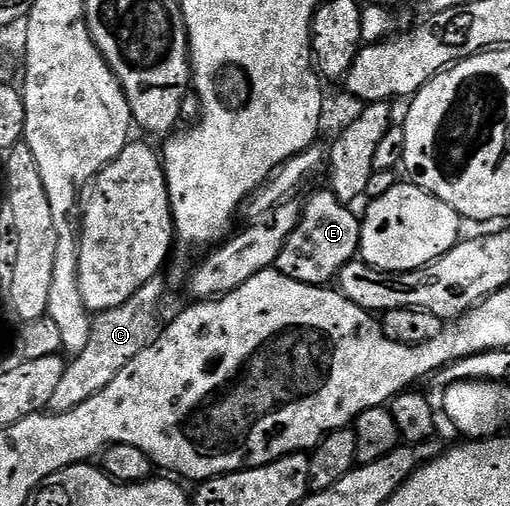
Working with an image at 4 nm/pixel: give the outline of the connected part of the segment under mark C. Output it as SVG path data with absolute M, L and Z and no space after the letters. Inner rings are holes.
M159 277L150 279L148 283L141 285L141 289L137 289L137 293L133 293L133 297L129 297L129 301L125 301L125 305L100 311L94 316L89 345L85 345L85 349L81 349L81 353L74 356L70 360L71 363L68 362L63 368L61 385L57 385L51 398L52 412L77 409L77 405L89 401L89 397L105 389L105 385L109 385L109 381L113 381L113 377L117 377L117 373L121 373L121 369L125 369L125 365L129 365L129 361L133 361L137 353L141 353L149 344L155 342L155 337L161 330L161 322L159 323L158 319L159 302L163 299L161 280Z

